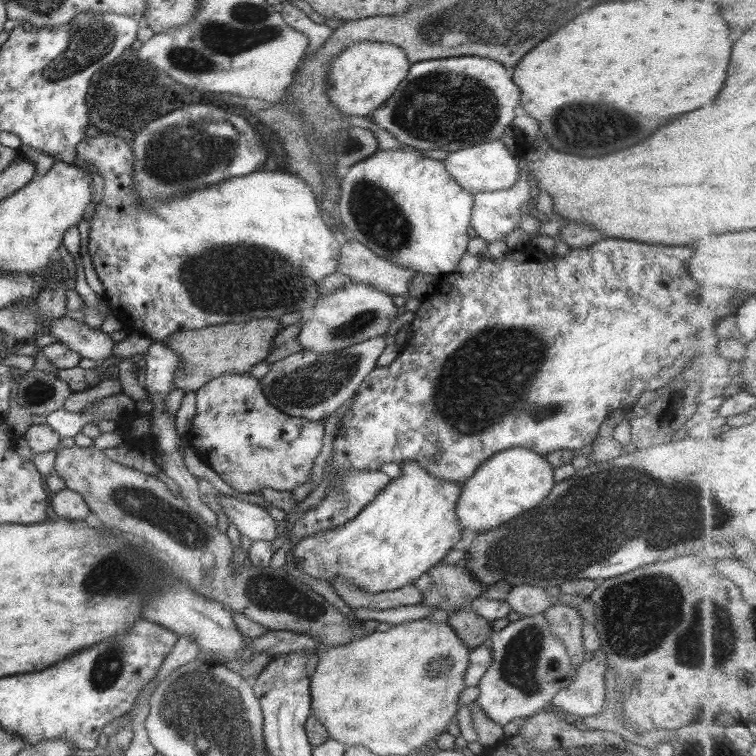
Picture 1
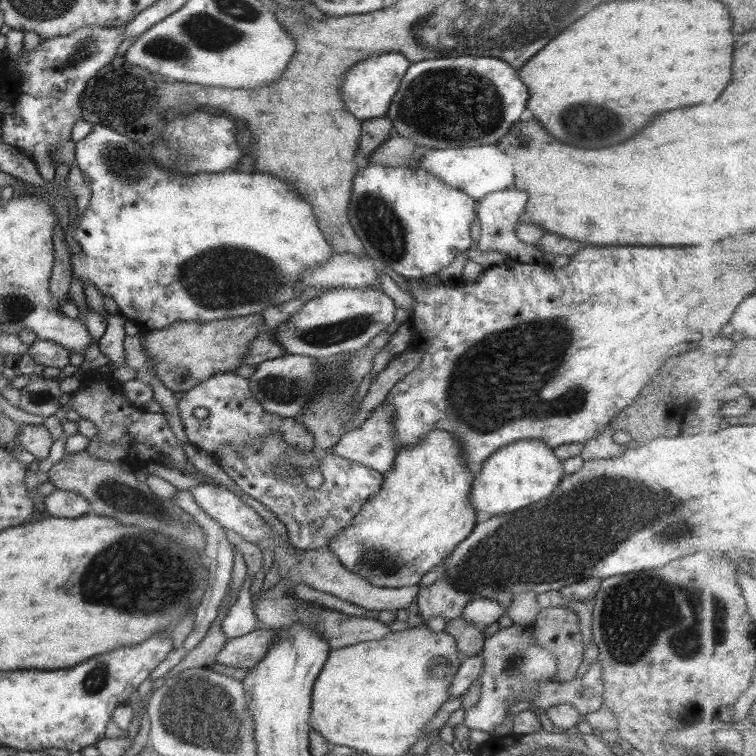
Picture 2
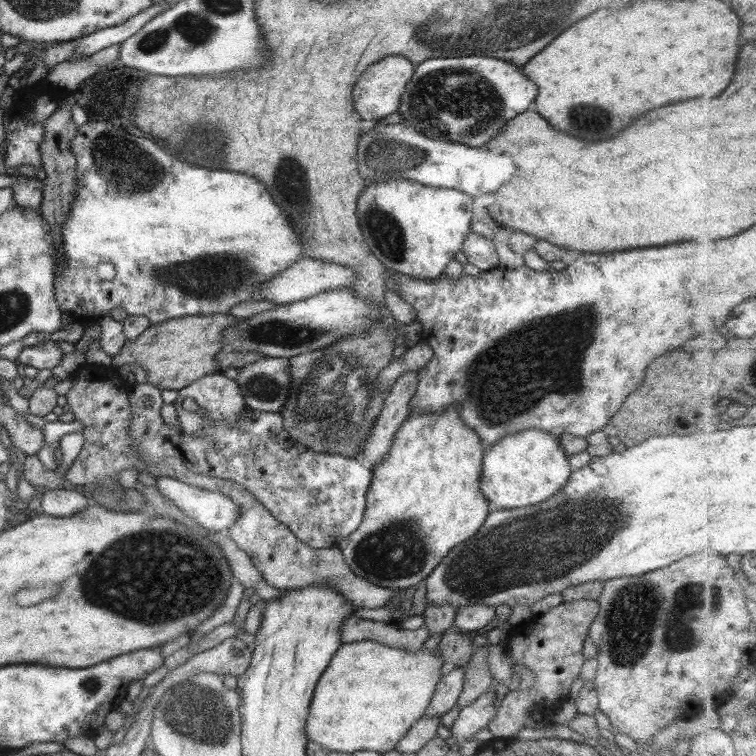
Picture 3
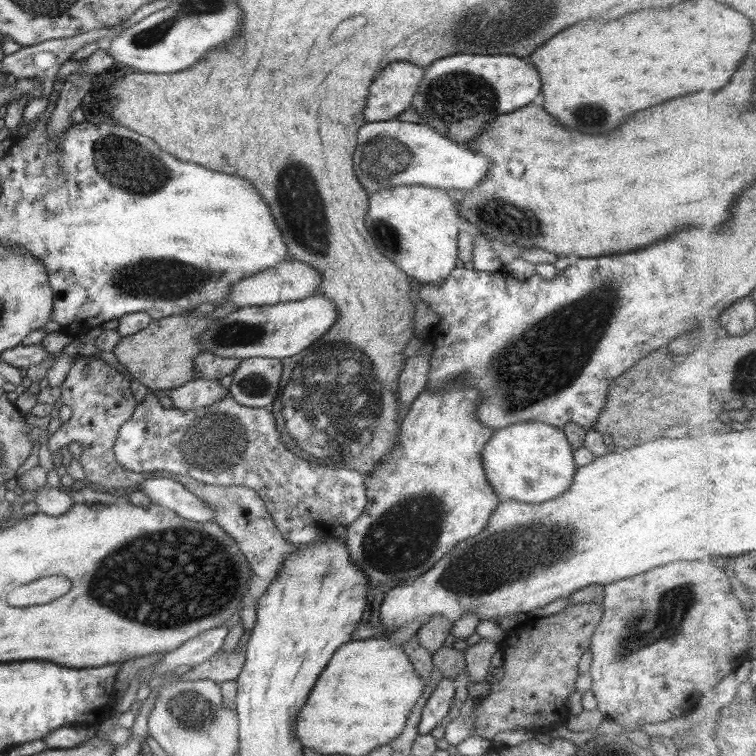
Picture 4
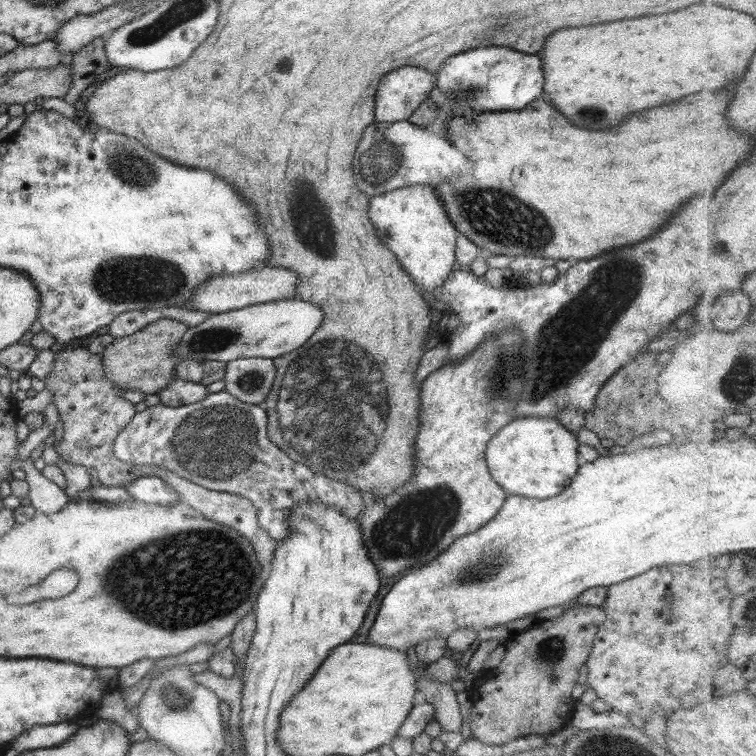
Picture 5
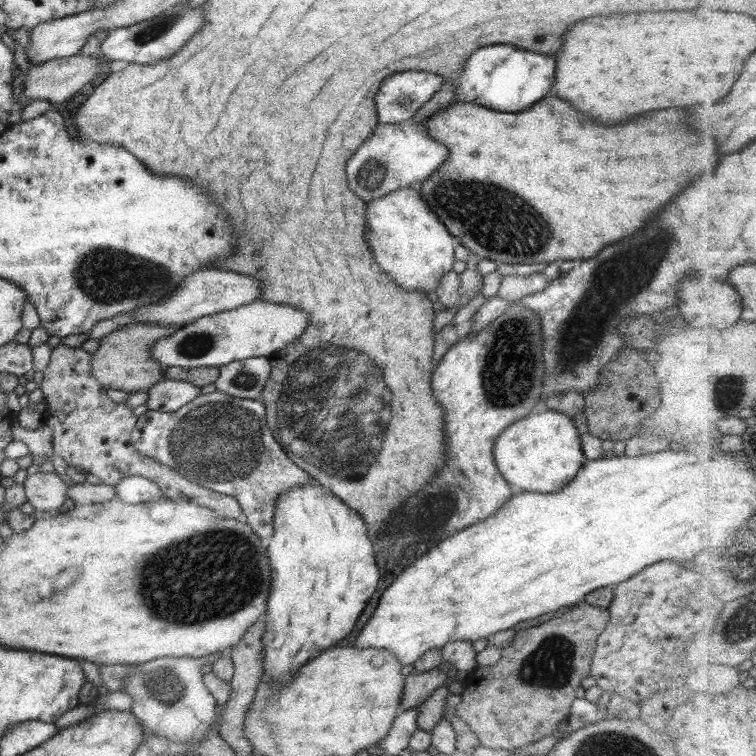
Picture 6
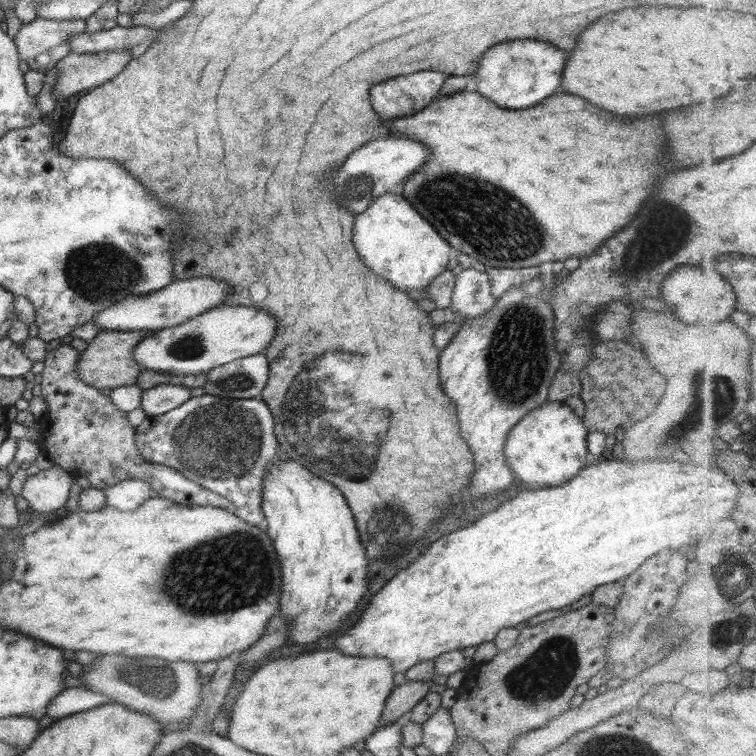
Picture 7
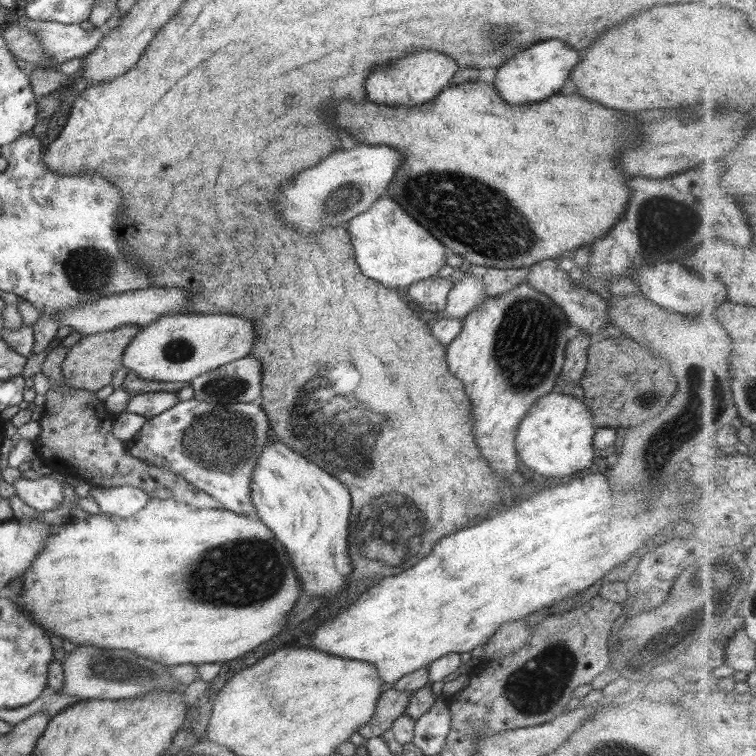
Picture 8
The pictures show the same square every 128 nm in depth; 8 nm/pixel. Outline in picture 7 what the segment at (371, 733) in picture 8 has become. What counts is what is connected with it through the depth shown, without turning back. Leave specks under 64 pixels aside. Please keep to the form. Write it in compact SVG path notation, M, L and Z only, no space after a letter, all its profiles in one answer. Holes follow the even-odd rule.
M405 681L392 688L376 729L405 719L430 691L429 681Z

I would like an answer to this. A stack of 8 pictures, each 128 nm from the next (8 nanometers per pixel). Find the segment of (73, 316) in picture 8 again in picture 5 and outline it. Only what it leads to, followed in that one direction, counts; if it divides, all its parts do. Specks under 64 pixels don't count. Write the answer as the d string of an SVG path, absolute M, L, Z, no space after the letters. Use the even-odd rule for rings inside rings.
M259 266L253 270L240 272L236 275L214 275L197 287L193 298L182 308L202 310L207 314L216 315L231 312L235 309L254 304L263 304L283 299L295 299L295 290L299 286L299 277L294 271L286 268L266 268Z

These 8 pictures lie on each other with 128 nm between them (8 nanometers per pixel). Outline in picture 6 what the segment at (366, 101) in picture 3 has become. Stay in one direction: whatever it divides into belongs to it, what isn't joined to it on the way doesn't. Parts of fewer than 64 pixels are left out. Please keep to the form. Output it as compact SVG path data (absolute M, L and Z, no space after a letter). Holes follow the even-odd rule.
M410 70L388 76L376 94L377 122L409 122L444 82L443 77L426 71Z

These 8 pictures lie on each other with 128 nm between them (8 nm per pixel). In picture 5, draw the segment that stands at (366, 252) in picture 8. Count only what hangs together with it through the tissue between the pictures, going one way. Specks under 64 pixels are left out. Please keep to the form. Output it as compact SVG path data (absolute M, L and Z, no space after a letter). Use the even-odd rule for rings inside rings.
M412 185L396 189L371 197L369 202L369 217L374 225L377 236L381 242L394 253L401 268L413 279L415 285L423 292L433 293L434 289L443 286L451 272L454 271L455 246L458 229L452 226L452 221L448 218L440 198L436 196L432 186Z

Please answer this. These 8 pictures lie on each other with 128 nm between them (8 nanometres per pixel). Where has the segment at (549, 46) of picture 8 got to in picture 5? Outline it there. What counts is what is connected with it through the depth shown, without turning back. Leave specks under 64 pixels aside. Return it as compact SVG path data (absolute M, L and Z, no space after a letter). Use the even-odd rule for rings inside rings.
M478 48L464 54L456 54L442 61L436 76L436 85L428 93L427 100L434 100L438 108L438 126L450 118L464 116L471 120L482 112L522 110L542 94L544 74L538 56L522 54L506 48Z

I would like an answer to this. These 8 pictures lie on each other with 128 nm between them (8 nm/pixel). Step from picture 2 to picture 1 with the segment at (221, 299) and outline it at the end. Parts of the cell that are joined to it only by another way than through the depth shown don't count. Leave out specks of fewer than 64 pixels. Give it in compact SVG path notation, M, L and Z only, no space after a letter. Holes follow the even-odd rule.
M102 132L96 138L87 136L82 139L76 150L78 161L88 169L98 172L104 179L104 195L95 207L92 220L89 222L88 253L91 256L94 269L96 269L96 274L102 285L104 285L105 295L103 299L106 300L113 315L119 318L123 326L127 326L132 333L139 333L152 340L152 342L163 343L169 337L172 337L172 334L181 331L199 330L206 326L221 325L228 322L242 323L258 318L278 319L292 312L310 313L316 302L321 298L317 285L326 276L337 272L340 265L338 258L340 258L342 240L326 225L326 220L320 212L320 206L318 206L314 191L310 189L306 181L303 181L294 173L288 171L256 171L254 174L230 178L228 182L210 186L206 190L196 190L196 192L186 194L186 196L182 194L182 196L166 198L164 202L162 200L140 202L138 194L136 194L136 188L134 188L134 170L132 170L134 152L132 152L130 143Z

